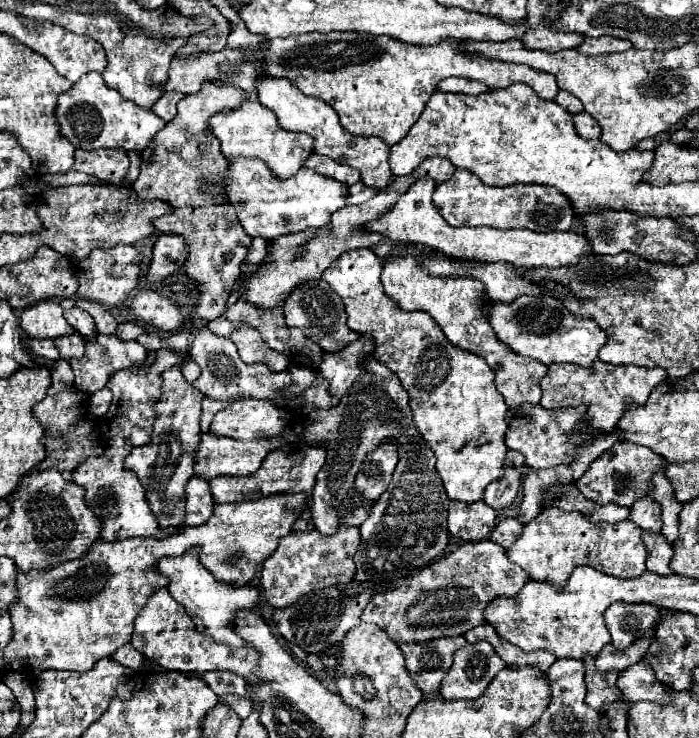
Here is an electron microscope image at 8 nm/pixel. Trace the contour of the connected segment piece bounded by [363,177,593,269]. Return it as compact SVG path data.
M429 177L417 179L407 193L401 195L401 199L391 207L391 211L387 211L383 217L369 221L367 225L363 225L365 231L375 231L395 243L419 243L419 245L429 245L437 251L441 251L447 257L457 257L457 259L471 259L471 261L485 261L485 263L493 263L493 261L507 261L515 267L525 267L525 269L533 269L533 267L565 267L565 265L575 265L579 263L581 257L591 257L593 249L589 239L583 233L575 233L575 231L551 231L551 233L535 233L529 229L493 229L493 227L451 227L443 215L441 209L431 201L431 195L435 191L437 183Z

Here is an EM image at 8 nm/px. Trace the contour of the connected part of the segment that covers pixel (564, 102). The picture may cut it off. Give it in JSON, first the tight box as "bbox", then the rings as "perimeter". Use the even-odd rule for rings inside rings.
{"bbox":[555,91,583,113],"perimeter":[[[559,91],[557,97],[555,97],[555,103],[559,107],[563,107],[565,111],[569,111],[569,113],[581,113],[583,111],[581,101],[573,93],[569,93],[569,91]]]}

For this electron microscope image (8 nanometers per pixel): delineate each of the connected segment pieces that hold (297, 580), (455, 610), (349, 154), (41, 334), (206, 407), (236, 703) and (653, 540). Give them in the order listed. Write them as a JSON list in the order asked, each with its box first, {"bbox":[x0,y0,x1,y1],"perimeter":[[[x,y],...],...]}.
[{"bbox":[261,527,361,609],"perimeter":[[[339,527],[335,535],[321,535],[317,529],[311,529],[311,531],[293,531],[289,535],[285,535],[279,541],[275,553],[271,557],[267,557],[265,563],[263,563],[263,571],[261,571],[261,587],[263,587],[261,595],[263,595],[263,599],[269,605],[273,605],[273,607],[283,609],[289,603],[297,601],[299,595],[305,595],[305,593],[309,593],[313,589],[331,587],[331,585],[341,587],[343,583],[349,583],[355,577],[353,555],[357,553],[359,543],[361,543],[361,535],[359,535],[357,527]]]},{"bbox":[359,539,529,643],"perimeter":[[[487,539],[477,541],[477,543],[465,543],[457,551],[439,559],[437,563],[427,565],[419,575],[415,575],[411,579],[409,585],[375,595],[367,603],[367,607],[363,609],[359,619],[365,623],[379,625],[393,643],[425,643],[425,641],[433,641],[439,637],[465,635],[469,629],[477,627],[479,623],[485,623],[483,613],[493,599],[497,599],[501,595],[505,595],[505,597],[517,595],[527,581],[529,581],[529,575],[521,567],[517,567],[515,563],[509,561],[509,557],[505,555],[505,549],[501,545],[487,541]]]},{"bbox":[257,75,393,189],"perimeter":[[[259,75],[257,77],[257,99],[261,105],[271,109],[277,115],[277,121],[281,127],[287,131],[301,131],[307,133],[315,139],[315,151],[321,155],[327,155],[335,159],[337,163],[355,167],[361,171],[361,179],[367,187],[383,189],[389,185],[389,179],[393,177],[387,157],[389,157],[389,145],[379,139],[379,137],[355,137],[349,131],[345,131],[339,123],[339,115],[329,107],[325,101],[317,97],[307,97],[301,93],[293,83],[285,77],[269,77],[269,75]]]},{"bbox":[19,301,75,339],"perimeter":[[[47,301],[47,303],[37,303],[21,313],[19,321],[21,329],[35,339],[57,339],[57,337],[67,337],[73,335],[75,329],[69,327],[69,323],[63,317],[63,309],[59,303]]]},{"bbox":[201,397,239,433],"perimeter":[[[205,397],[203,399],[203,417],[201,417],[201,433],[205,433],[207,429],[209,429],[209,425],[211,425],[211,419],[213,419],[213,415],[217,413],[217,411],[221,411],[221,409],[225,409],[227,405],[231,405],[231,403],[235,403],[239,397],[235,397],[235,399],[229,399],[229,401],[213,401],[213,399],[209,399],[209,397]]]},{"bbox":[219,695,251,719],"perimeter":[[[219,695],[219,703],[229,705],[241,719],[247,719],[249,711],[251,711],[251,701],[247,697],[239,697],[239,695]]]},{"bbox":[643,531,673,575],"perimeter":[[[643,531],[643,543],[647,547],[647,569],[659,575],[669,575],[669,559],[673,555],[673,547],[671,543],[665,539],[665,535],[661,533],[651,533],[651,531]]]}]

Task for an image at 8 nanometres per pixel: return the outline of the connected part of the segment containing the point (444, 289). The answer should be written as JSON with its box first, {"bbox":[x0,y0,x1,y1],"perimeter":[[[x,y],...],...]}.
{"bbox":[381,257,547,407],"perimeter":[[[391,257],[385,261],[381,283],[385,293],[407,311],[427,311],[449,341],[465,351],[471,351],[487,361],[487,365],[495,371],[495,385],[497,391],[505,397],[505,403],[513,407],[521,407],[525,403],[537,405],[541,401],[541,379],[547,375],[547,365],[531,359],[521,357],[519,353],[511,351],[505,343],[501,343],[489,323],[489,307],[491,301],[485,295],[485,289],[475,279],[451,279],[451,277],[431,277],[425,269],[421,269],[415,257]]]}

